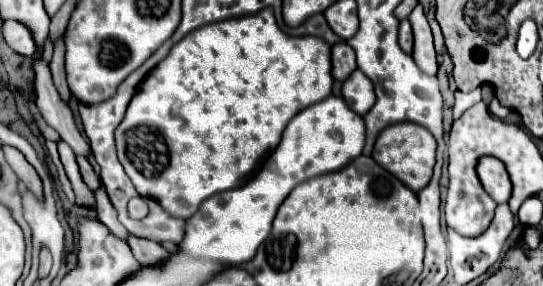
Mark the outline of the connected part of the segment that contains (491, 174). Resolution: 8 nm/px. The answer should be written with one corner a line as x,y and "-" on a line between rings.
482,157
478,163
478,177
486,189
486,193
496,203
506,203
512,193
512,183
508,177
508,171
502,161
496,157

